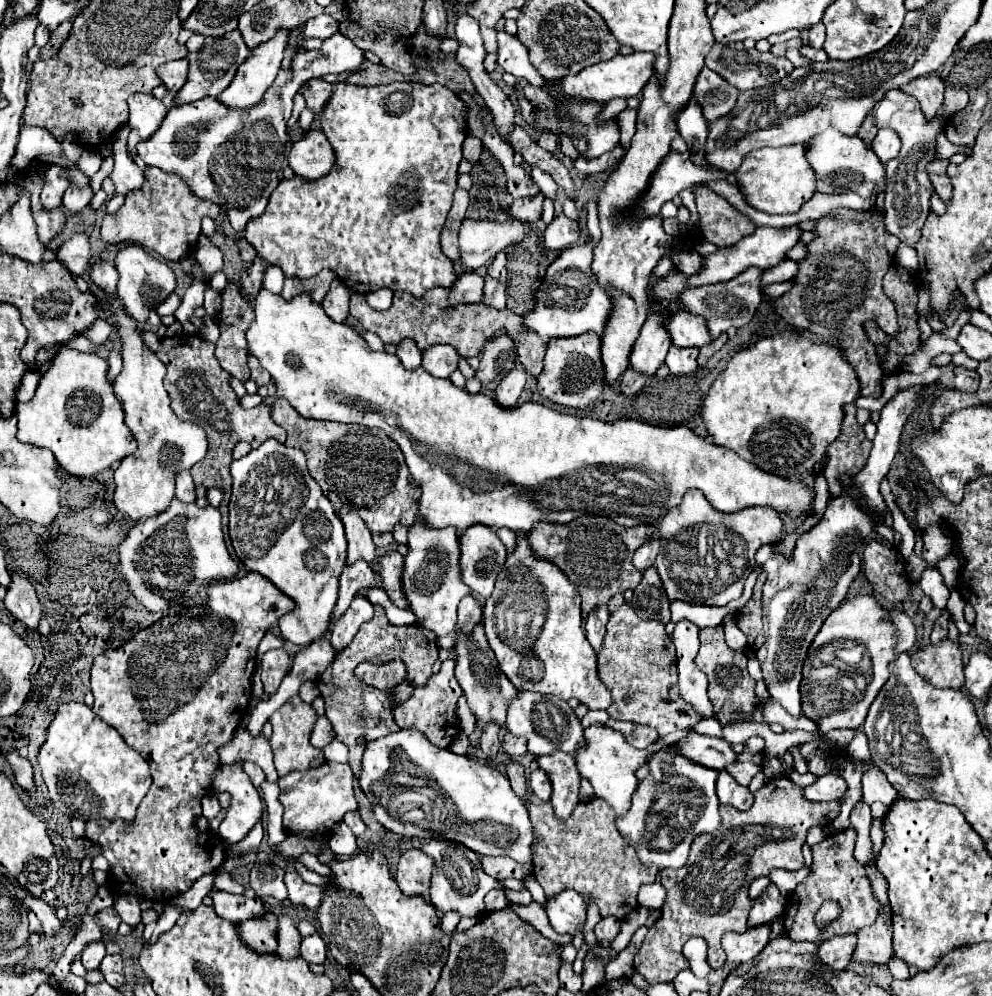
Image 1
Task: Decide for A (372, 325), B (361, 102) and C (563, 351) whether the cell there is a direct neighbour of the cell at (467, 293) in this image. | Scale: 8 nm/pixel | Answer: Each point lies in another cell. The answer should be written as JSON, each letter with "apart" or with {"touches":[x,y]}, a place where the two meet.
{"A":{"touches":[461,302]},"B":{"touches":[456,279]},"C":"apart"}

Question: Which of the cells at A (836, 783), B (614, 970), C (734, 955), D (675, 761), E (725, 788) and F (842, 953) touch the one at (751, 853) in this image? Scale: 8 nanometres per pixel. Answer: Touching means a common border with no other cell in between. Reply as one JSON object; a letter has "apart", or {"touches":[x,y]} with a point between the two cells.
{"A":{"touches":[817,800]},"B":{"touches":[638,949]},"C":{"touches":[721,944]},"D":{"touches":[693,840]},"E":{"touches":[731,805]},"F":"apart"}

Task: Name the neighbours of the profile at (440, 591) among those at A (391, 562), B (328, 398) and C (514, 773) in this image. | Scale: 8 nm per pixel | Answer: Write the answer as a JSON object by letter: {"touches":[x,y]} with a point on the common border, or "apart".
{"A":{"touches":[402,583]},"B":{"touches":[438,527]},"C":"apart"}

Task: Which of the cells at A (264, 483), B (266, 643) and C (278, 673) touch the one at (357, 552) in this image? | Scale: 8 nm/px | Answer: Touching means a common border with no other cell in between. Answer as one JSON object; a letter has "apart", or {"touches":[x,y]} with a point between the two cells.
{"A":{"touches":[345,535]},"B":"apart","C":"apart"}

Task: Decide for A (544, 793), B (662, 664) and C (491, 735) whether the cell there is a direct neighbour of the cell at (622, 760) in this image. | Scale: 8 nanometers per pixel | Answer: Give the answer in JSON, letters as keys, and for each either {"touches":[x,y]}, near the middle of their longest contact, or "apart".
{"A":"apart","B":{"touches":[680,729]},"C":"apart"}

